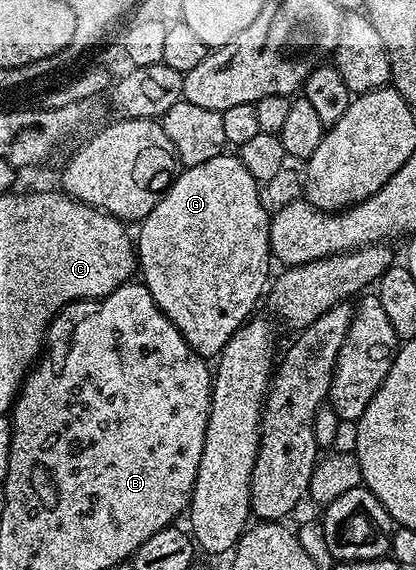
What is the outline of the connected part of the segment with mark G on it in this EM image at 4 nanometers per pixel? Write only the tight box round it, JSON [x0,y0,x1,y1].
[134,153,272,357]

